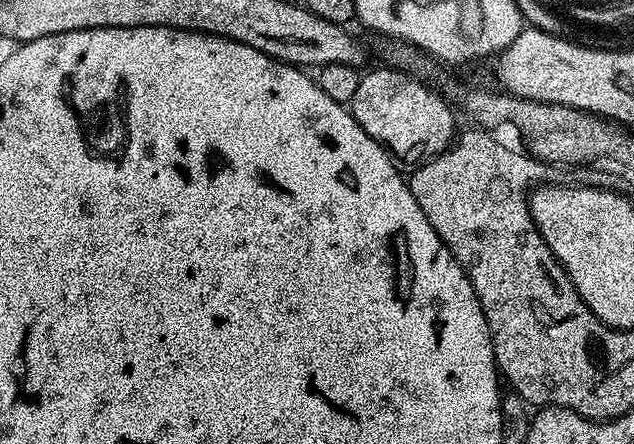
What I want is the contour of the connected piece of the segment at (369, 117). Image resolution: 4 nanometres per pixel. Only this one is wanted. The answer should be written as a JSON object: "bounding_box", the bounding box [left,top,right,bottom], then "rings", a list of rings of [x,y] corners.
{"bounding_box":[349,65,457,169],"rings":[[[386,65],[380,68],[380,71],[371,71],[360,78],[357,91],[349,102],[351,116],[359,122],[361,129],[381,144],[396,164],[407,169],[447,150],[457,135],[456,112],[447,100],[428,84],[412,79],[403,71]]]}

